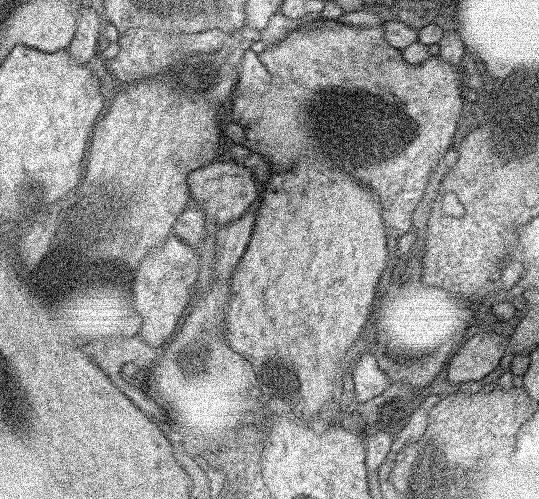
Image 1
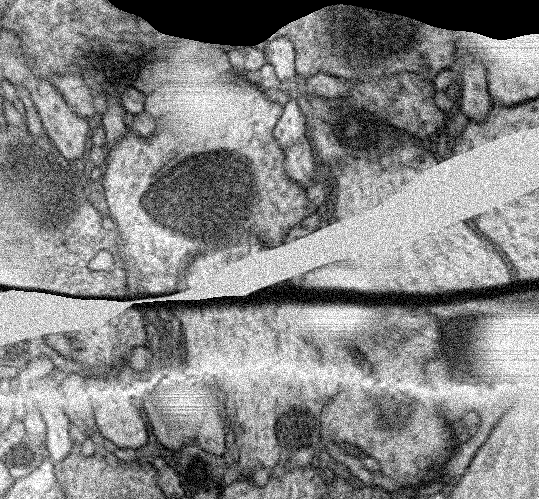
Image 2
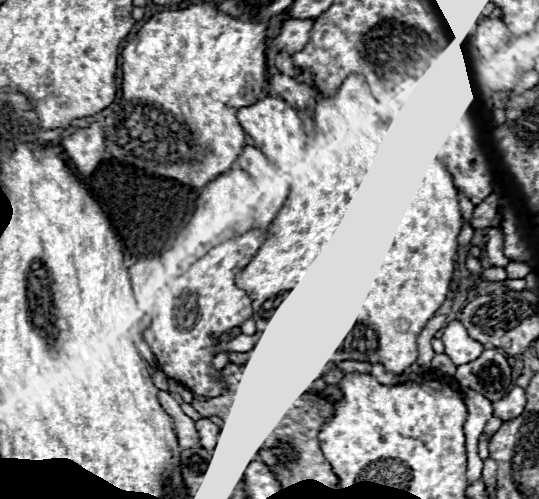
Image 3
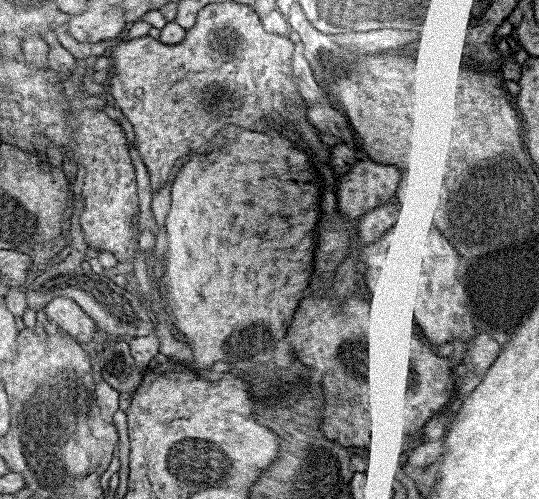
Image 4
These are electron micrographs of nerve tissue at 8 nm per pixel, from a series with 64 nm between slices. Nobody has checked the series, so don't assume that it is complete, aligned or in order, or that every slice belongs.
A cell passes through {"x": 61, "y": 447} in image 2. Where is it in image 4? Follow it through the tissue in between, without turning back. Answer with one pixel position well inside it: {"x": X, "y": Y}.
{"x": 7, "y": 334}

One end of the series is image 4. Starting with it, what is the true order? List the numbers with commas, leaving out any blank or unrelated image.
4, 3, 1, 2

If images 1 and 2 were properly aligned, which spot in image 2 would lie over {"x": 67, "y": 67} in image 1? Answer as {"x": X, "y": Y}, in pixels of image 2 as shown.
{"x": 489, "y": 123}

